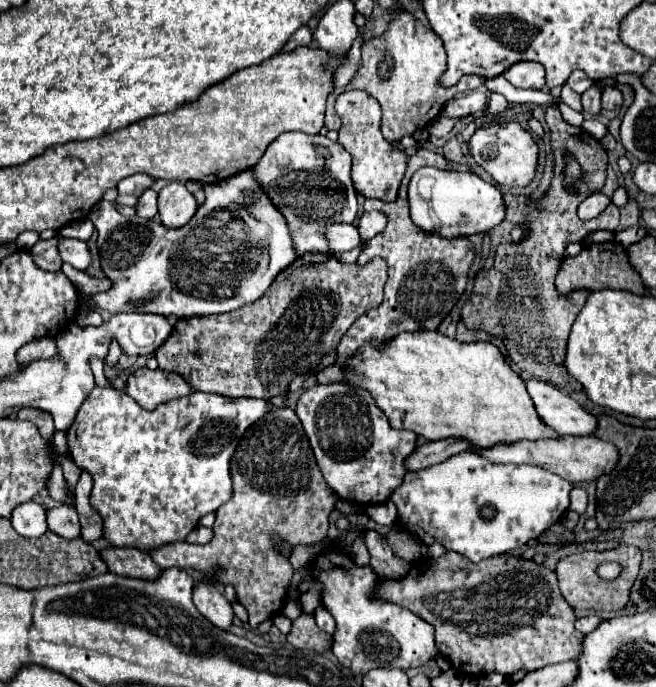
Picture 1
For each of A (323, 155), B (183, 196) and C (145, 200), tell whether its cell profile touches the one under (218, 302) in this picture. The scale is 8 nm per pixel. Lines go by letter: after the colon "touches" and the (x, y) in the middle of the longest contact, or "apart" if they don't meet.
A: touches (276, 210)
B: touches (180, 225)
C: touches (143, 217)

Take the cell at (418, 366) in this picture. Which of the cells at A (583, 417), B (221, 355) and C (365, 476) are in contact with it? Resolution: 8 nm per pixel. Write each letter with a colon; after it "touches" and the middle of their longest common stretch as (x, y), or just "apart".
A: touches (542, 419)
B: apart
C: touches (381, 409)

